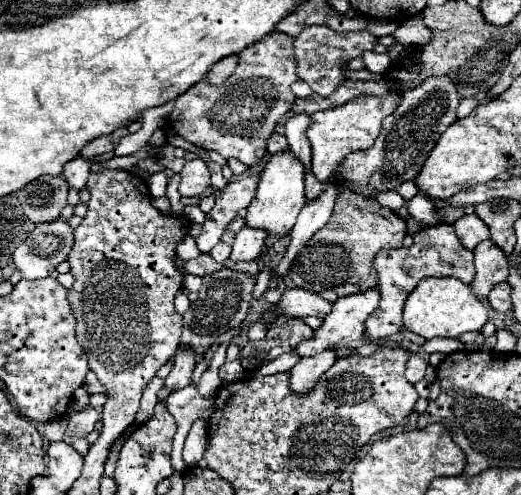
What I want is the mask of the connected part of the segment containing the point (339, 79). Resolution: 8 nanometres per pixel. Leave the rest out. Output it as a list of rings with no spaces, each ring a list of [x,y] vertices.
[[[307,26],[307,30],[303,30],[295,38],[293,46],[295,46],[299,80],[307,82],[315,94],[329,96],[345,80],[345,76],[341,74],[341,62],[347,64],[349,60],[361,56],[365,50],[373,50],[377,44],[375,44],[375,36],[369,34],[367,30],[363,30],[363,32],[343,32],[343,34],[337,34],[331,28],[327,28],[327,26]]]

